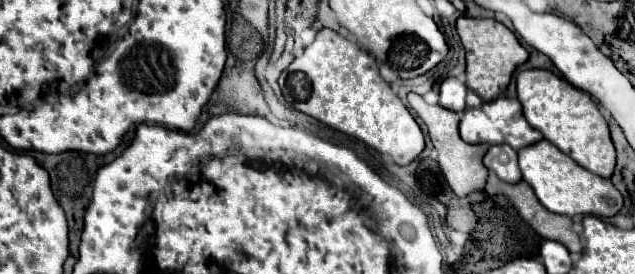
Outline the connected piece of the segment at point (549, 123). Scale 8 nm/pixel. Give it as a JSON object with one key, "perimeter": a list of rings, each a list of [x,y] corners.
{"perimeter":[[[524,69],[516,77],[518,83],[518,101],[522,103],[526,121],[538,129],[544,139],[556,145],[562,153],[572,157],[578,165],[592,171],[600,177],[610,177],[616,165],[616,153],[610,139],[608,123],[604,121],[602,113],[594,99],[570,85],[566,79],[558,77],[546,69]]]}

